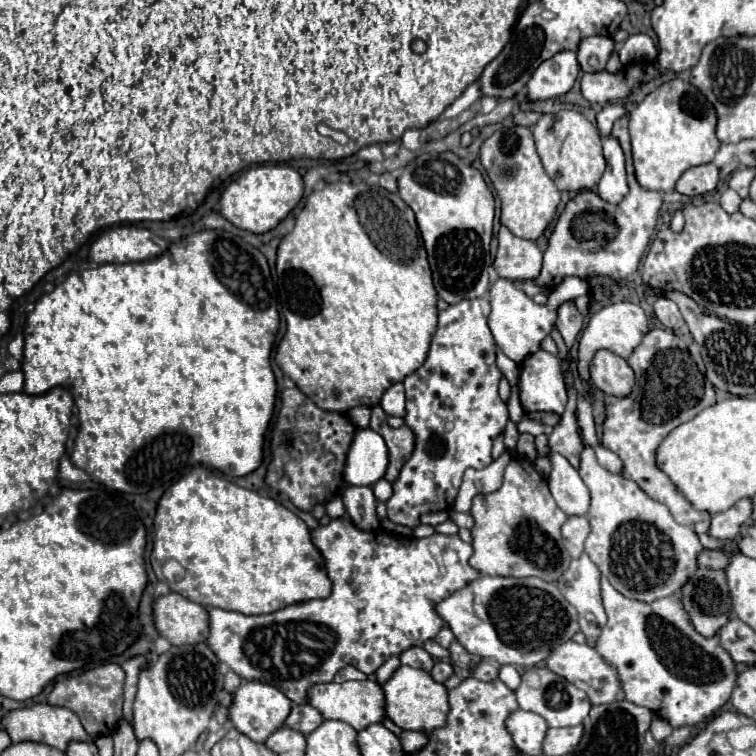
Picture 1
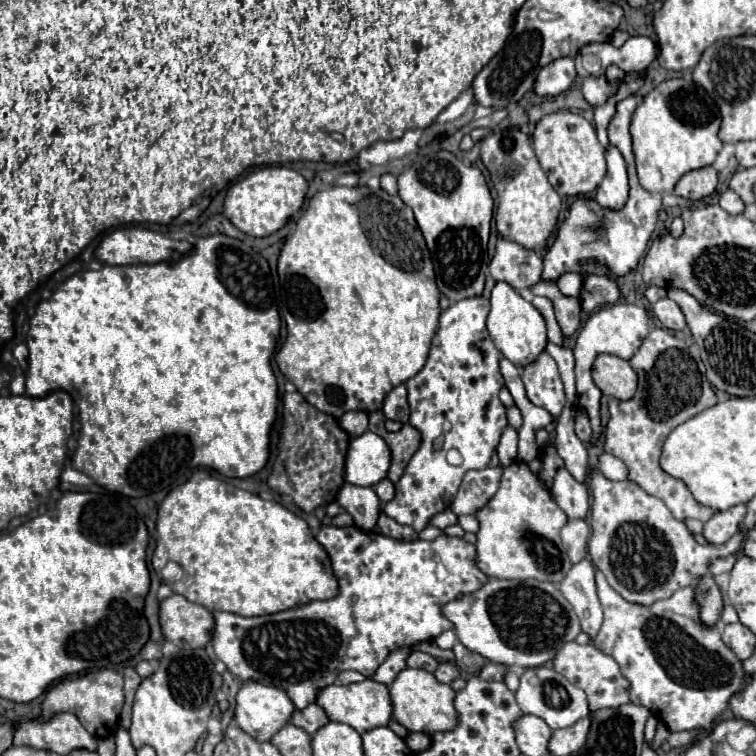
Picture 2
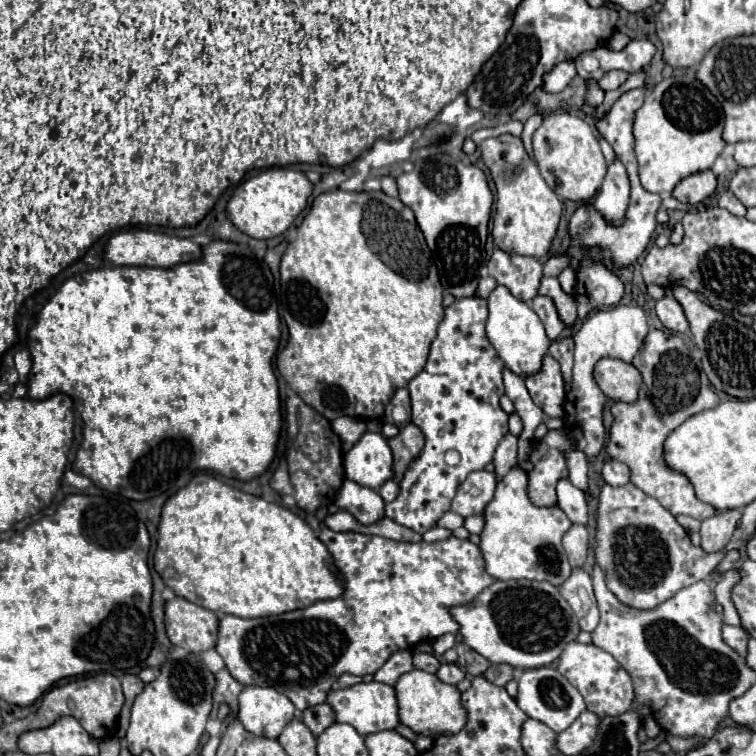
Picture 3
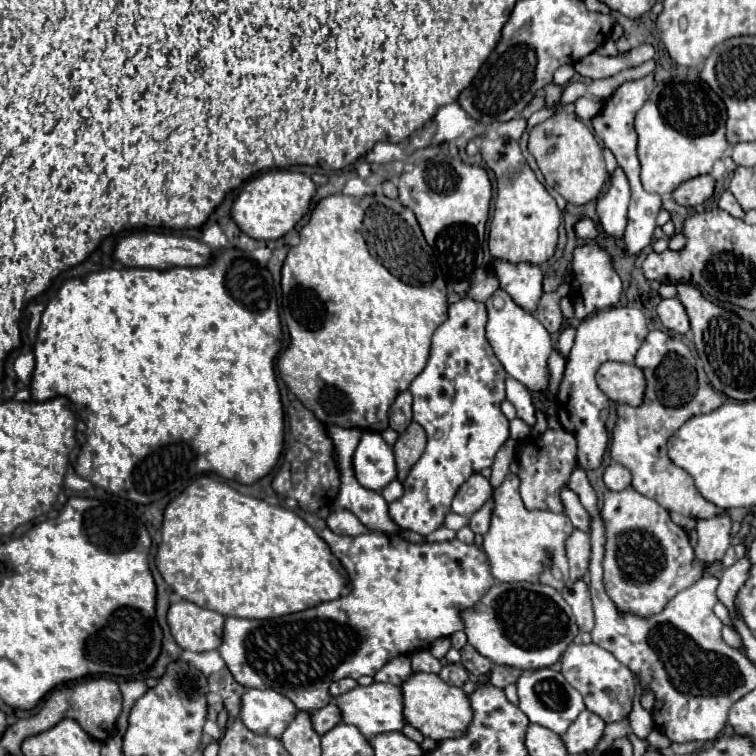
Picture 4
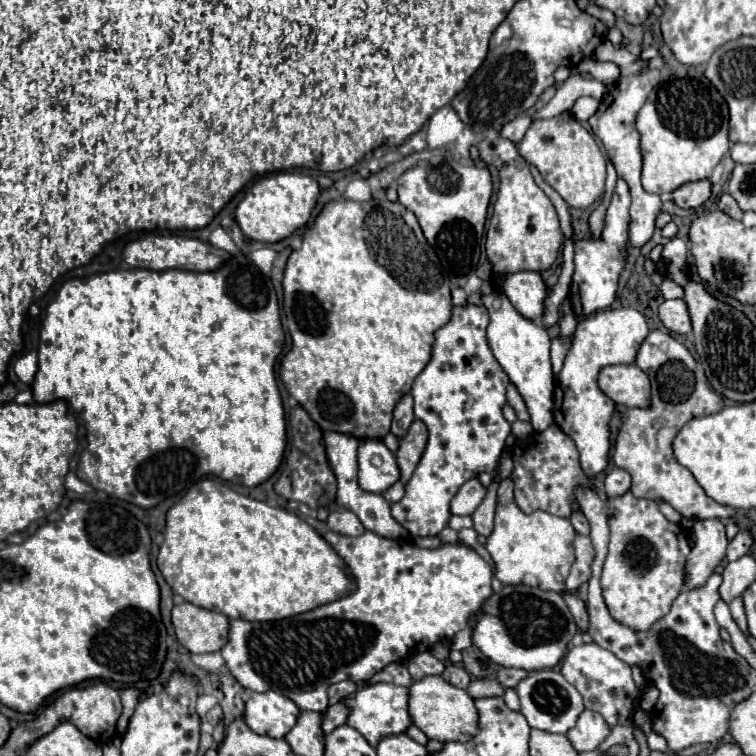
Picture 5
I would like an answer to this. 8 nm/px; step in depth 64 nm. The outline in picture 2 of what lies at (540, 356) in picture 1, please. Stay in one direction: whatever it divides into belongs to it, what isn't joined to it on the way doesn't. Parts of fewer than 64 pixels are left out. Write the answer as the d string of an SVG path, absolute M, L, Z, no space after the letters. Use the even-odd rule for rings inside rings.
M540 352L534 362L522 368L522 382L532 404L546 408L554 418L560 416L566 404L566 396L558 366L554 358L548 356L548 352Z

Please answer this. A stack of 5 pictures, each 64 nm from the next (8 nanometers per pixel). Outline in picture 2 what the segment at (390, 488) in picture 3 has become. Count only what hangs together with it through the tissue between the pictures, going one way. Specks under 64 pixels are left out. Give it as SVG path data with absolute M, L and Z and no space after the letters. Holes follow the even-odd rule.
M384 478L374 490L376 490L376 494L378 494L378 498L380 498L382 502L392 500L392 496L394 496L394 484L392 484L388 478Z

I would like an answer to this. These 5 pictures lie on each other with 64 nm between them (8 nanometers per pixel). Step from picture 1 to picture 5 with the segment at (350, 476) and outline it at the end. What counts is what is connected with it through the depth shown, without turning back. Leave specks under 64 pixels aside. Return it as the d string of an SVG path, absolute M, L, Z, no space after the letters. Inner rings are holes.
M360 440L358 448L358 484L366 492L382 494L394 482L398 482L400 470L396 466L394 452L386 448L382 440Z

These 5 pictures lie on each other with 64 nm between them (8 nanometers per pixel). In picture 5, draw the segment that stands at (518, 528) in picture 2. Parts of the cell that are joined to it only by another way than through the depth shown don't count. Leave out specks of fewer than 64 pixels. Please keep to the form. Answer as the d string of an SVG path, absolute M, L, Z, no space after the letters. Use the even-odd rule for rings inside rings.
M504 478L500 482L494 530L486 538L486 550L496 564L494 576L502 584L528 584L564 592L564 580L568 578L572 564L572 536L576 536L576 530L572 528L568 518L554 516L542 510L524 514L514 500L512 478Z

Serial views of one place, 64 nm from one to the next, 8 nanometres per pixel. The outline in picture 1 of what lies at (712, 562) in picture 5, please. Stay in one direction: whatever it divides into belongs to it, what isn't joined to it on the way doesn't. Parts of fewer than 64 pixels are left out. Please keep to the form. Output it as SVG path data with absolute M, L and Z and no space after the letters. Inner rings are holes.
M742 498L730 510L714 514L710 524L710 536L718 540L732 540L738 536L740 526L752 518L752 500Z

